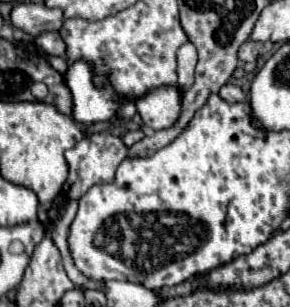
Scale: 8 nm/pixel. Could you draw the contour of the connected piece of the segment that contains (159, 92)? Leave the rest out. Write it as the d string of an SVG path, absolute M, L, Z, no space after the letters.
M157 87L135 101L143 123L155 131L173 127L181 111L181 91L177 87Z

